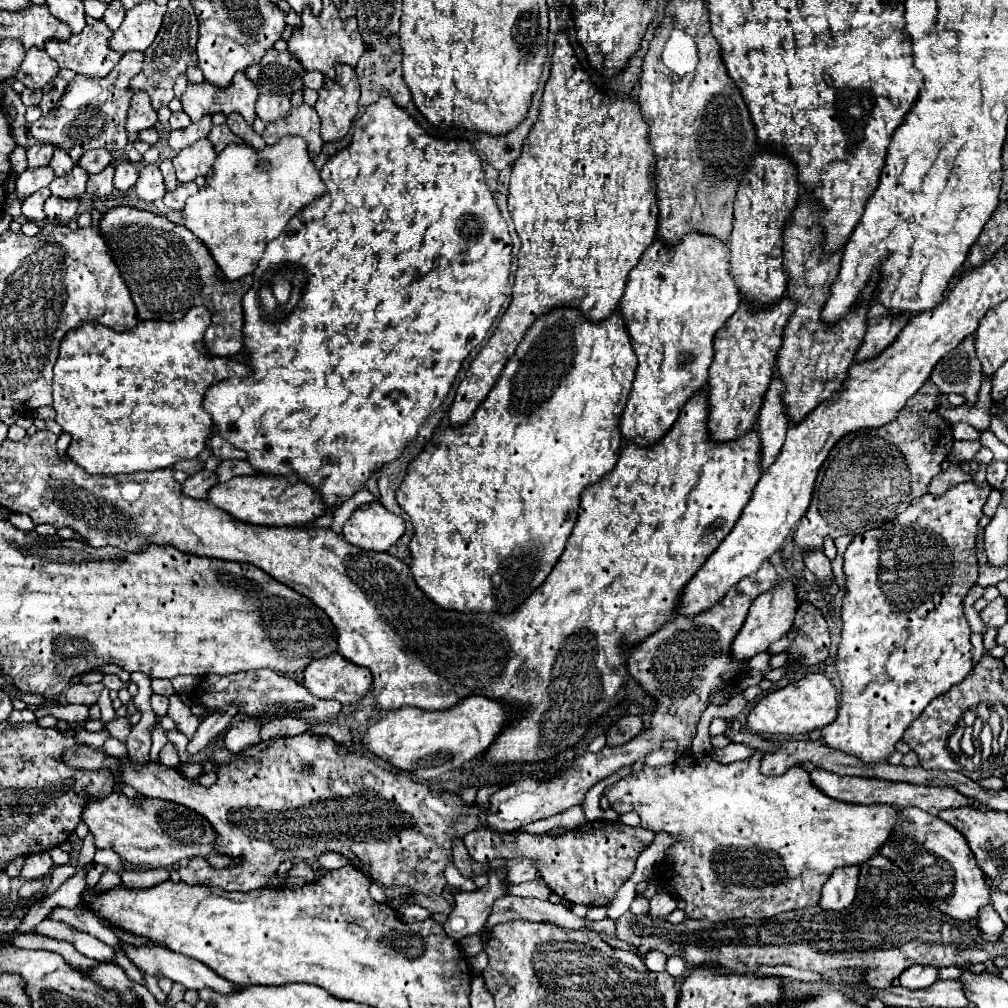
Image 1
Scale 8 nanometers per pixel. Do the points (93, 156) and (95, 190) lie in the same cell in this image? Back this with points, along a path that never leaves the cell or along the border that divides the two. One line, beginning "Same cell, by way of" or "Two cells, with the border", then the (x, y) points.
Two cells, with the border (89, 175), (102, 172), (104, 168), (107, 168), (110, 165)

